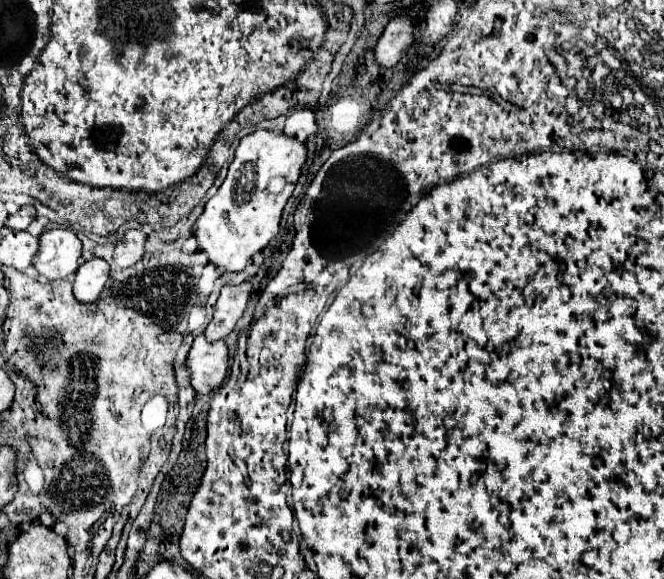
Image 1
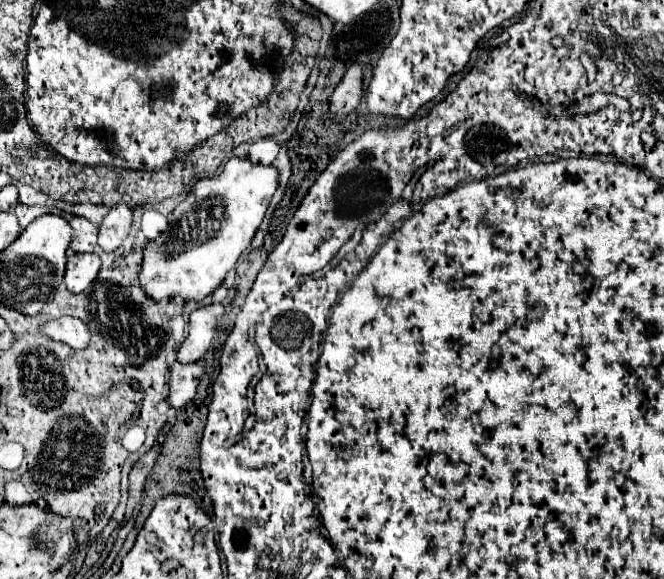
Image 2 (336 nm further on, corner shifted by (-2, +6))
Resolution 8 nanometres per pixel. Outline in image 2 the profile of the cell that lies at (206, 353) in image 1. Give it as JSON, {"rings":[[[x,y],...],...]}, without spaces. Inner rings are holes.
{"rings":[[[173,363],[169,371],[169,395],[167,403],[173,409],[183,407],[195,397],[195,389],[199,385],[199,377],[203,375],[203,365],[201,363],[191,363],[191,365],[181,365]]]}

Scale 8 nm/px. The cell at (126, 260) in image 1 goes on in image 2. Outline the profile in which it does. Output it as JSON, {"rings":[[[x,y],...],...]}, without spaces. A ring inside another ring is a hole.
{"rings":[[[117,205],[111,207],[111,211],[103,217],[99,225],[97,245],[103,251],[115,251],[127,237],[129,227],[131,227],[131,209],[117,209]]]}

